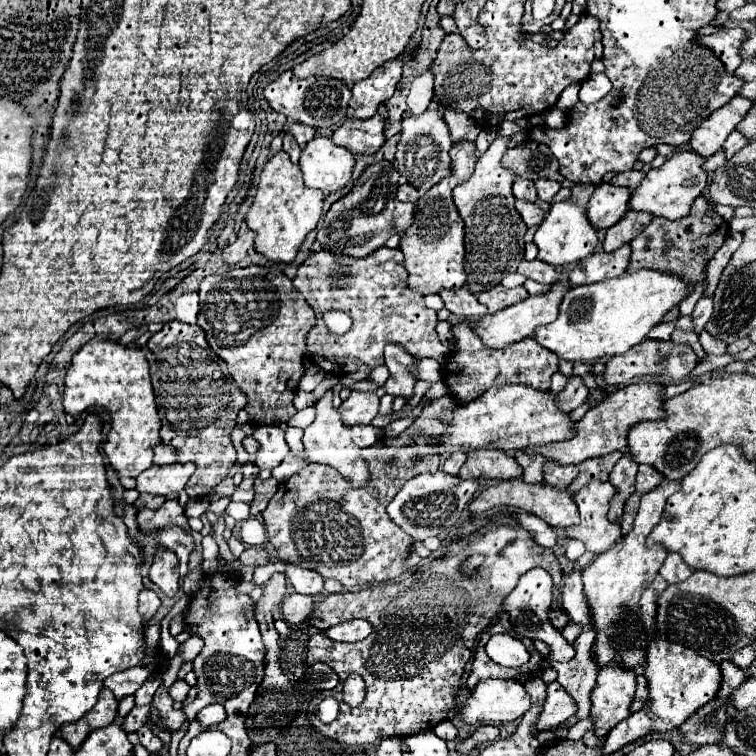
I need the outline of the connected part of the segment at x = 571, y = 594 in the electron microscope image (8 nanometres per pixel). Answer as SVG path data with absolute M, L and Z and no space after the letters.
M571 571L565 577L565 583L561 587L561 605L571 621L587 625L589 623L589 609L587 601L583 597L583 585L581 585L581 571Z

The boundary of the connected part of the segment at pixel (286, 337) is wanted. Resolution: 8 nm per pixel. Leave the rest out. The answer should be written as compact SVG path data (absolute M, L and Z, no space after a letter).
M251 265L245 269L231 269L225 275L209 275L203 279L201 289L201 311L197 325L205 331L207 343L215 351L219 359L225 359L229 367L229 375L239 385L239 389L247 395L245 411L249 413L251 425L275 425L287 423L297 409L293 407L293 397L297 391L297 383L303 377L303 355L307 351L305 337L315 323L313 309L299 297L291 279L287 279L281 271L271 267Z

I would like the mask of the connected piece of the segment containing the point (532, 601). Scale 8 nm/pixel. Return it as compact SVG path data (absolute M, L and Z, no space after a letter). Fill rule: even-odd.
M545 569L527 571L519 579L519 585L509 593L509 597L505 597L503 607L509 613L517 633L521 633L522 636L531 640L540 640L549 645L551 653L546 660L549 660L550 663L553 661L568 662L574 657L574 647L567 643L563 635L547 619L547 611L551 607L551 575ZM569 658L570 660L568 660Z

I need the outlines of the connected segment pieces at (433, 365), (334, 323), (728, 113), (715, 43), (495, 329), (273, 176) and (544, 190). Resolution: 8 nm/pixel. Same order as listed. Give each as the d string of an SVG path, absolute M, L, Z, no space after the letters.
M417 359L415 375L423 381L435 383L435 381L443 379L443 367L435 359Z
M341 311L325 313L325 315L323 315L323 321L327 323L329 331L335 333L335 335L343 335L343 333L347 333L352 324L352 320L349 319L345 313L341 313Z
M735 95L729 103L725 103L725 107L721 107L719 111L713 111L691 135L691 149L701 155L701 157L711 157L713 153L717 153L725 139L729 137L729 133L737 127L737 123L747 115L747 111L751 109L751 101L747 101L741 95Z
M721 27L717 33L713 35L699 35L697 43L707 47L709 51L715 53L715 57L721 59L721 63L727 67L727 73L733 73L739 65L741 65L741 55L739 55L739 47L745 39L745 31L735 27Z
M555 283L551 287L549 293L545 295L535 295L535 297L527 297L525 301L513 305L513 307L507 307L495 315L485 315L485 317L479 317L475 321L475 333L479 335L479 339L483 341L485 347L491 347L491 349L499 349L499 347L507 347L509 343L515 343L515 341L521 341L525 337L533 337L535 329L539 325L547 325L551 321L557 319L559 315L559 303L563 299L563 295L567 293L567 285L561 285L561 283Z
M279 151L265 163L255 203L247 213L247 225L255 231L255 251L267 257L271 263L291 263L305 241L305 237L317 227L323 211L323 191L307 189L299 165L287 159L287 153Z
M537 179L535 187L537 187L537 193L539 193L539 199L545 201L545 203L551 203L553 197L557 195L557 191L561 189L561 185L557 181L551 181L551 179Z

